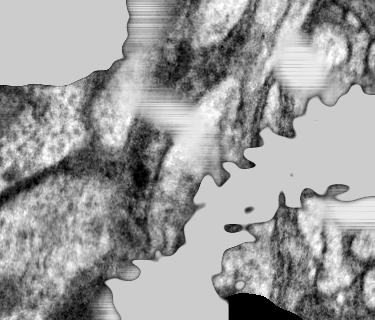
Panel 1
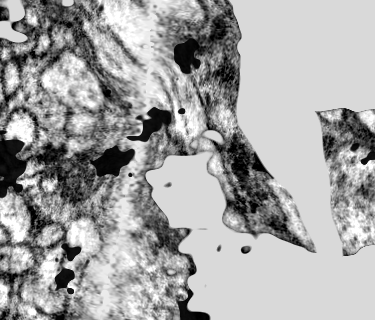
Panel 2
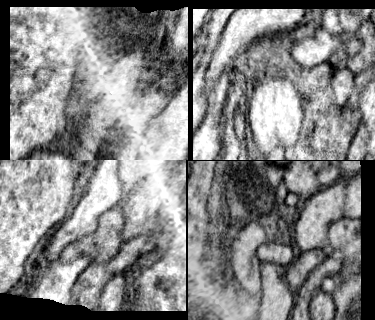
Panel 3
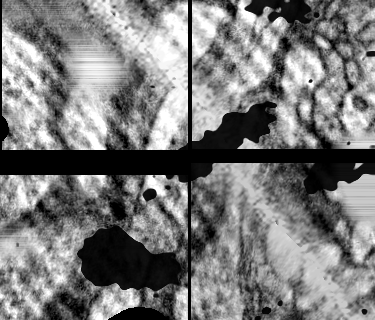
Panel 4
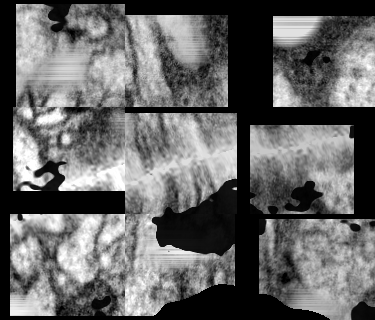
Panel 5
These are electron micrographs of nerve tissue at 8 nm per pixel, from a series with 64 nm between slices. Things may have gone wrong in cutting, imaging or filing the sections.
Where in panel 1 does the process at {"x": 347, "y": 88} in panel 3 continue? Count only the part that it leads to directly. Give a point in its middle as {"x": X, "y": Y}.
{"x": 374, "y": 50}

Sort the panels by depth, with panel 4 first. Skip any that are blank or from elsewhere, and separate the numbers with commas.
4, 1, 2, 5, 3

